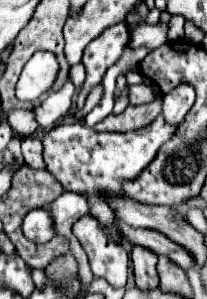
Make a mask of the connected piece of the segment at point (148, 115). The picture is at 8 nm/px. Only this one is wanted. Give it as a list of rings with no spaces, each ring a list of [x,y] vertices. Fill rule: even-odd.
[[[153,101],[147,105],[129,105],[121,115],[109,115],[101,123],[95,125],[95,131],[113,131],[113,133],[127,133],[147,127],[153,119],[161,113],[161,101]]]

